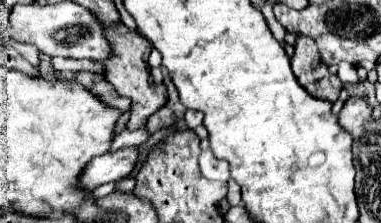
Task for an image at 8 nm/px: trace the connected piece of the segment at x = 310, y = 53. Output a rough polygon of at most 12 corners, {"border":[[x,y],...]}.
{"border":[[298,36],[292,72],[314,98],[336,102],[340,80],[312,38]]}

